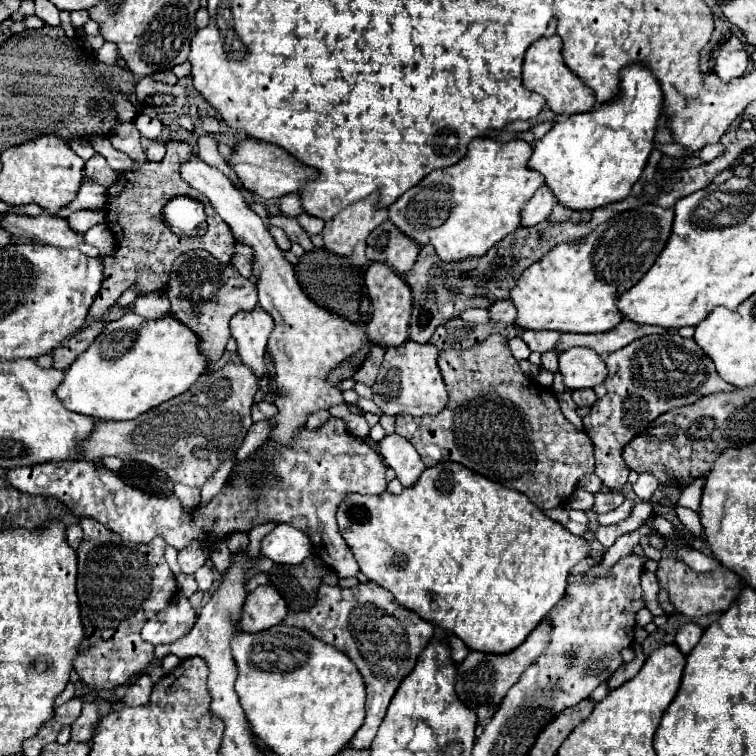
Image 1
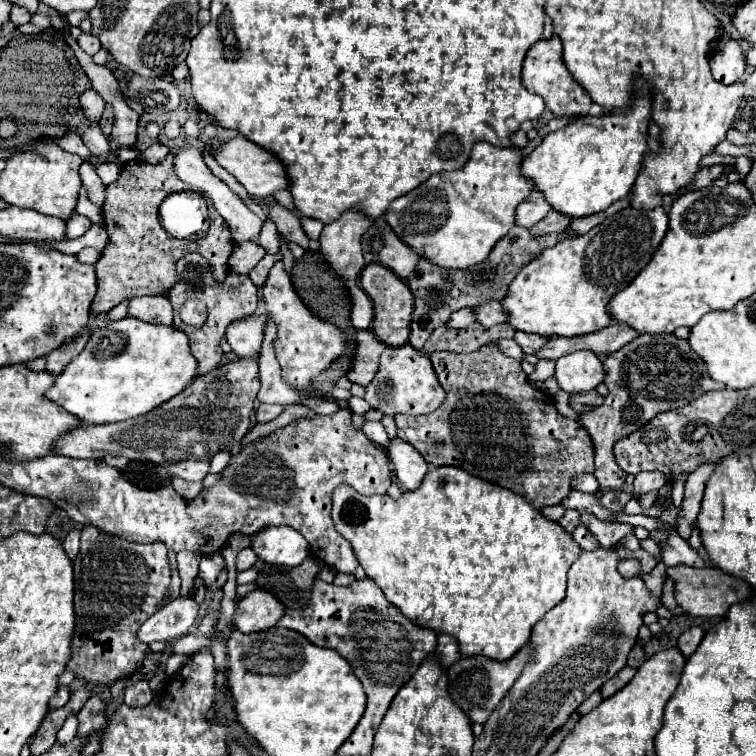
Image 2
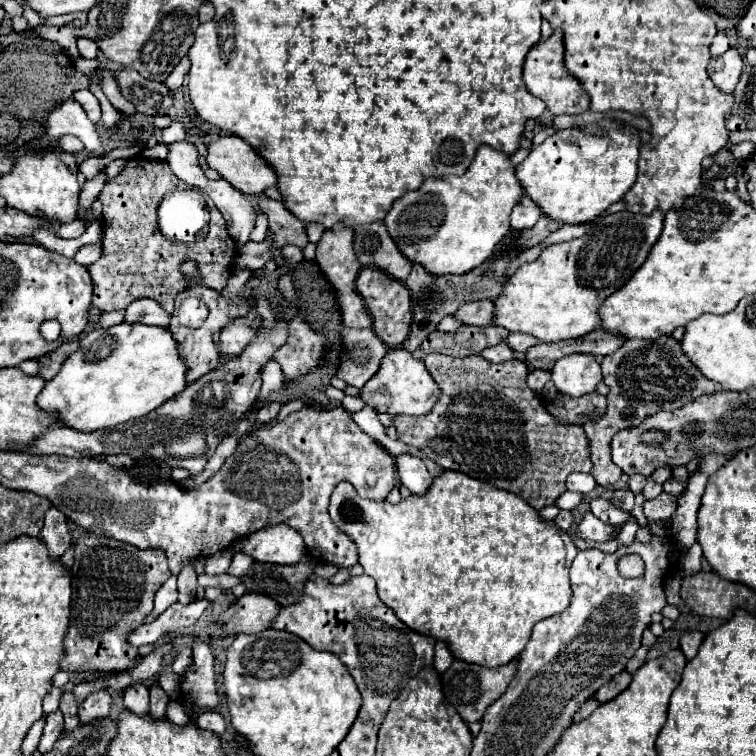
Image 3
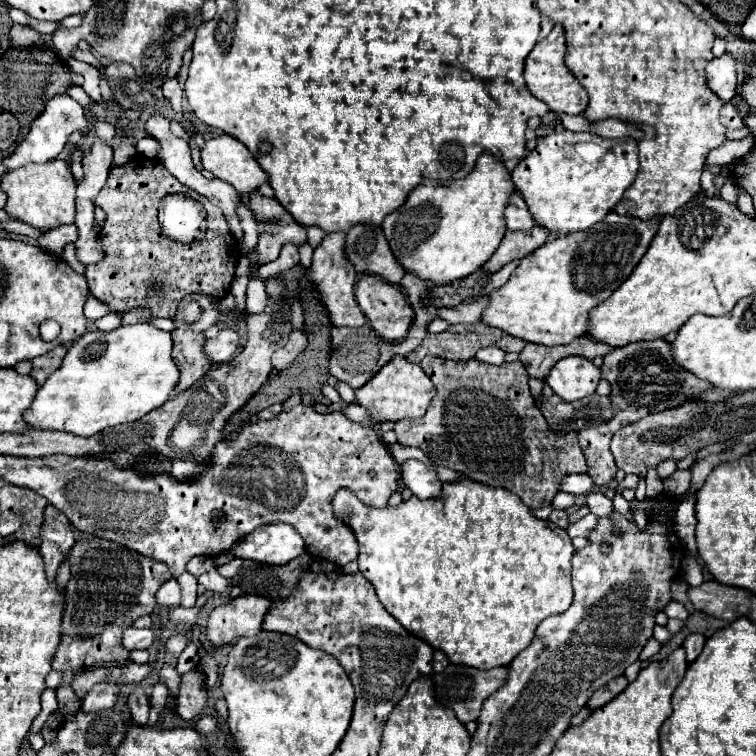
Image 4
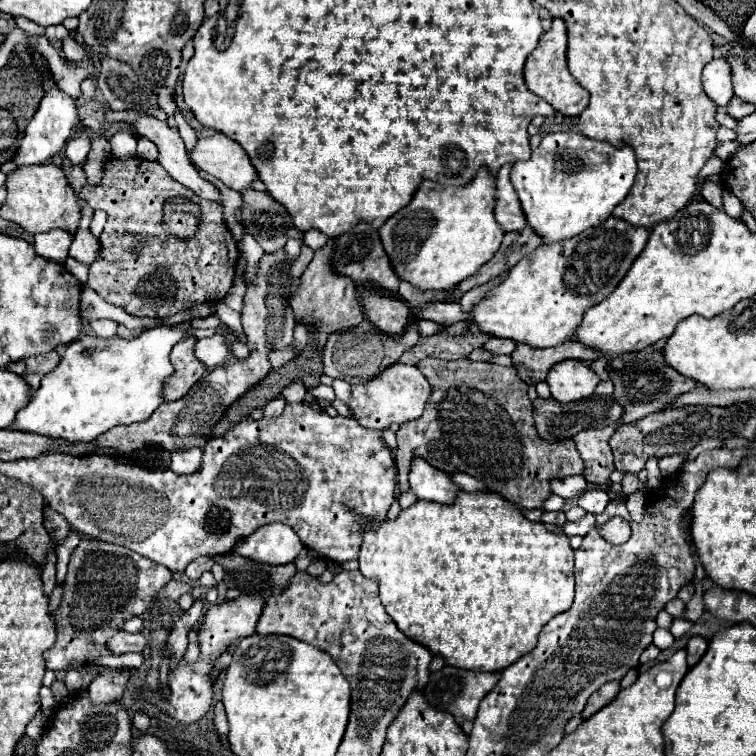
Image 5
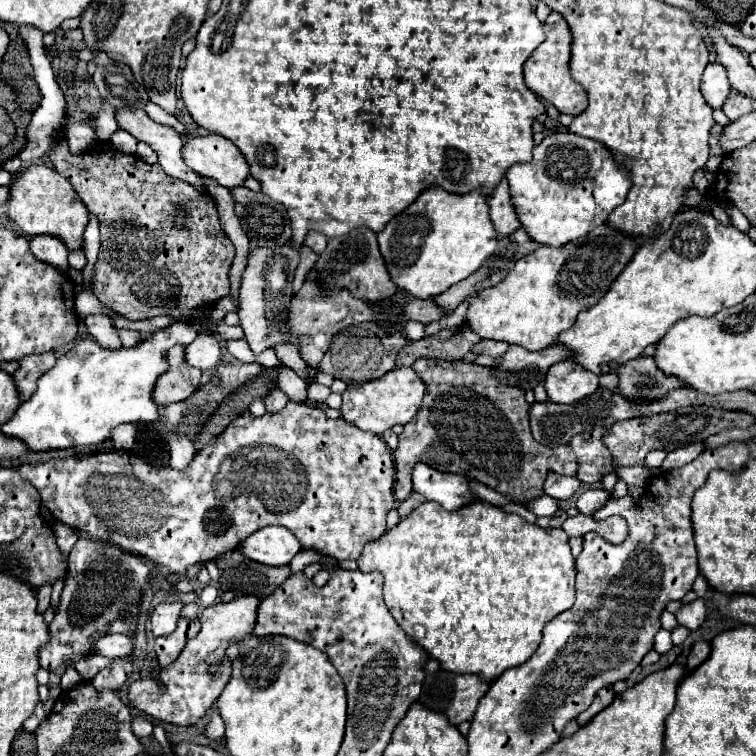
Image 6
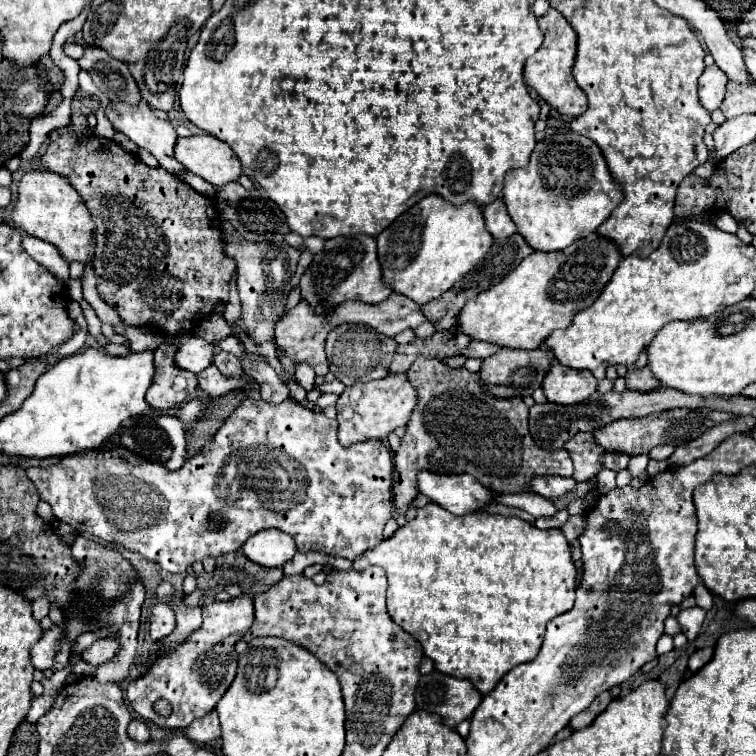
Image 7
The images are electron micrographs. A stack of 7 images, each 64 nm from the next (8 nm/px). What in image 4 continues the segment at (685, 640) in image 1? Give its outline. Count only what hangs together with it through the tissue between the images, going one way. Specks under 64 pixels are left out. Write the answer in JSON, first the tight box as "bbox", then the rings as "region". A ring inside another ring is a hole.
{"bbox":[682,634,706,662],"region":[[[688,634],[688,636],[686,636],[682,648],[686,650],[686,658],[688,658],[688,662],[694,662],[694,660],[698,658],[698,654],[702,652],[704,642],[706,642],[706,638],[704,638],[702,634]]]}

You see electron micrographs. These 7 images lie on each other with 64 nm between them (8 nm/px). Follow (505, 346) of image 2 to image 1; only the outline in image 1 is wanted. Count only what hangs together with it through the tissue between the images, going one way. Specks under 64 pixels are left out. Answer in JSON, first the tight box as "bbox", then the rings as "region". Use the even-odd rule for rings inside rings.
{"bbox":[510,336,530,360],"region":[[[518,336],[510,340],[510,350],[512,350],[512,356],[514,356],[516,360],[524,360],[524,358],[528,358],[528,354],[530,354],[528,344],[526,344],[522,338],[518,338]]]}

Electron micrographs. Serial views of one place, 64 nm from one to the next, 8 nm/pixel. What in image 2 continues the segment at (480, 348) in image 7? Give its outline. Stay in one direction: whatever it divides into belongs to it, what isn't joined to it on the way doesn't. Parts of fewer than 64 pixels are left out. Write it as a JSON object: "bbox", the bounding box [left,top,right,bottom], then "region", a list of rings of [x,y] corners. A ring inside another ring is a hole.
{"bbox":[514,332,548,354],"region":[[[516,332],[514,340],[522,346],[522,350],[524,350],[526,354],[538,352],[538,350],[544,348],[546,342],[548,342],[548,338],[544,338],[544,336],[538,336],[538,334],[524,334],[524,332]]]}

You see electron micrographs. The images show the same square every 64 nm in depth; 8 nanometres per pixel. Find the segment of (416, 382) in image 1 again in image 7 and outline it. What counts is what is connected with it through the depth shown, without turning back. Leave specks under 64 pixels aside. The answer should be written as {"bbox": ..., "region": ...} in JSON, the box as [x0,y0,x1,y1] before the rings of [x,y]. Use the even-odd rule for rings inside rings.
{"bbox":[336,374,418,446],"region":[[[388,374],[386,378],[372,380],[372,382],[356,382],[354,386],[348,386],[336,404],[338,410],[338,438],[340,444],[348,446],[366,438],[386,440],[386,436],[398,428],[406,426],[410,420],[410,414],[416,406],[416,394],[418,390],[412,386],[408,374]]]}

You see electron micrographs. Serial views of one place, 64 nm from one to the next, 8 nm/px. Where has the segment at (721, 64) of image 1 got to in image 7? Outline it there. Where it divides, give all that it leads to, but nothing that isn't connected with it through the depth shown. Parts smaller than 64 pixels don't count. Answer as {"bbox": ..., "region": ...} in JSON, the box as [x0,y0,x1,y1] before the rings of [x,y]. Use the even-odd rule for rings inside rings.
{"bbox":[698,64,728,112],"region":[[[716,64],[708,66],[704,70],[704,74],[700,76],[698,96],[700,96],[702,106],[708,112],[714,112],[714,110],[720,108],[720,104],[724,100],[724,94],[726,94],[726,84],[728,84],[728,78],[724,76],[724,72],[720,68],[716,68]]]}

